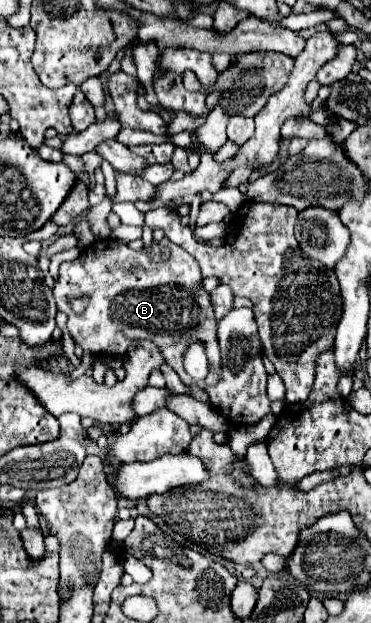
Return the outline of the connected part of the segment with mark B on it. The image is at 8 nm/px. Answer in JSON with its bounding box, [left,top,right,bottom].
[52,237,220,389]

